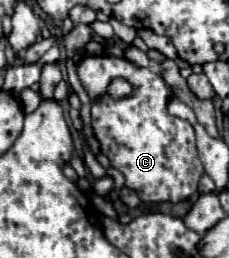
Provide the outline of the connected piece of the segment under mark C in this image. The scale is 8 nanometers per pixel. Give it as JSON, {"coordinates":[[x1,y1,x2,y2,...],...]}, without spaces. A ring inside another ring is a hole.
{"coordinates":[[101,53,85,55,77,63,77,75,93,101,91,125,101,151,109,157,111,167,125,175,125,185,133,189,141,201,179,203,197,193,197,183,205,171,197,157,195,129,189,121,167,113,173,91,163,81,161,73,137,67,123,57,109,57,107,53],[115,79,129,81,133,93,123,99,113,99,107,93,107,87]]}

